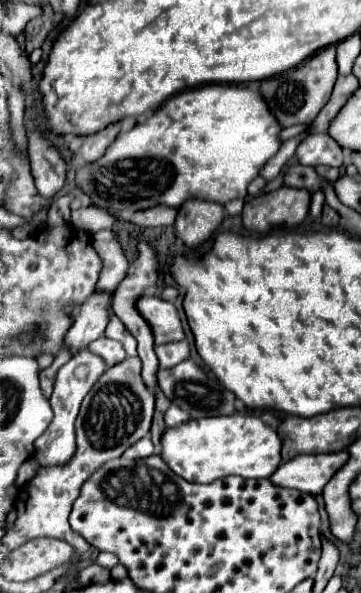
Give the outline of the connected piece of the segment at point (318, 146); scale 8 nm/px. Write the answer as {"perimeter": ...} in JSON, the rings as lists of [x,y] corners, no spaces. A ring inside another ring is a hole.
{"perimeter":[[[325,132],[325,134],[311,134],[307,136],[299,148],[297,148],[297,158],[299,164],[303,166],[343,166],[345,160],[345,150]]]}

